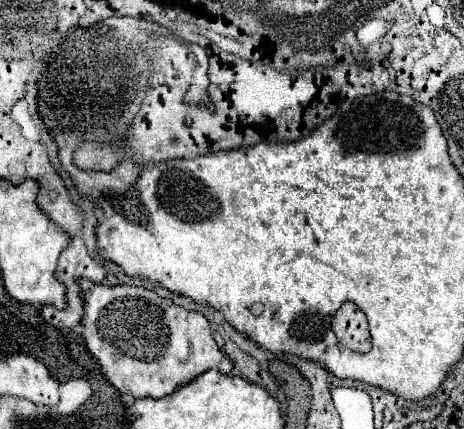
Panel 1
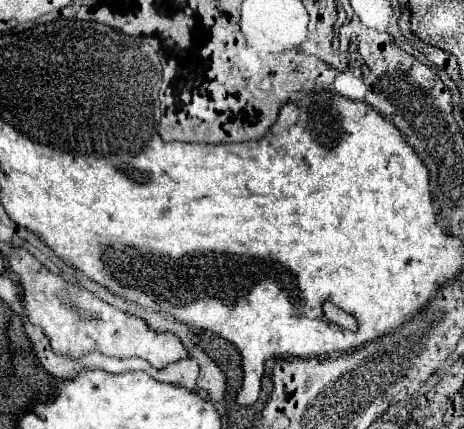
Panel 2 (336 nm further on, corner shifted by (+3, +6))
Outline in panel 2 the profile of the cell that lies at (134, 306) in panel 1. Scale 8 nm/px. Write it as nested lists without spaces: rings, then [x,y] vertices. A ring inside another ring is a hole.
[[[8,248],[6,260],[10,270],[24,286],[24,304],[32,324],[38,324],[50,338],[52,350],[64,356],[82,358],[86,352],[100,352],[112,358],[142,358],[154,368],[166,368],[172,362],[188,358],[188,350],[182,340],[172,332],[156,332],[136,314],[122,312],[104,302],[86,288],[74,286],[64,278],[52,274],[42,266],[28,250]]]

